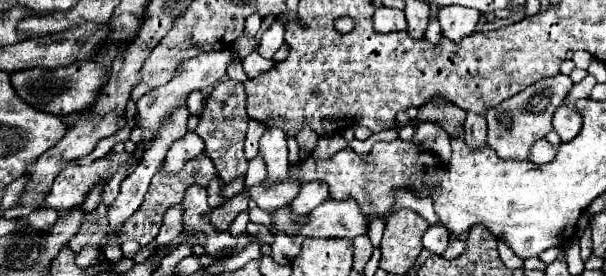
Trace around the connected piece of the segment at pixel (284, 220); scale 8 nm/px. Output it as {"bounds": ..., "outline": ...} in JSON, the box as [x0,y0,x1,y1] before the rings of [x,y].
{"bounds":[271,206,303,236],"outline":[[[289,206],[283,208],[283,212],[271,214],[271,218],[275,220],[275,228],[279,228],[281,232],[287,232],[289,236],[295,234],[295,232],[301,228],[301,222],[303,222],[303,220],[299,220],[299,224],[297,224],[297,222],[291,220],[291,208],[289,208]]]}

